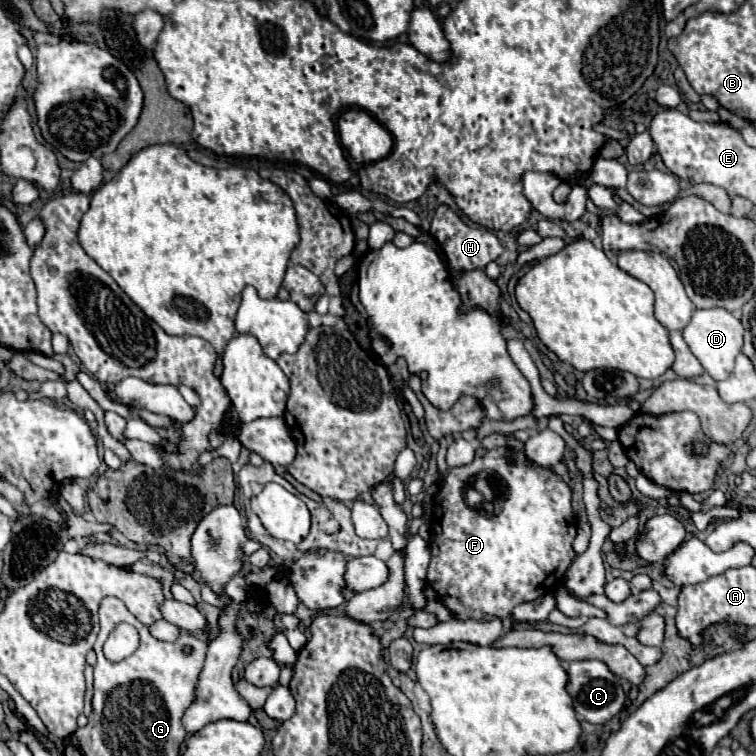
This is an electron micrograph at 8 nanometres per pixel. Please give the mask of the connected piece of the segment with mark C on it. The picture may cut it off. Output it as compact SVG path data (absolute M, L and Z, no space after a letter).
M579 660L579 662L569 662L567 664L567 692L573 700L573 708L579 714L579 718L591 722L591 724L605 724L613 716L617 716L625 704L625 692L619 684L619 678L609 672L605 664L599 660Z

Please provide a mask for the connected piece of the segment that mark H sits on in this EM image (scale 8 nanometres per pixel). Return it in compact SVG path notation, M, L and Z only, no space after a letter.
M441 204L435 210L435 216L431 220L431 228L429 234L437 240L437 244L443 248L445 256L455 262L451 264L451 270L461 272L461 270L473 270L473 268L485 268L491 260L497 260L503 254L503 242L487 228L481 226L469 226L465 224L459 214L449 208L447 204Z

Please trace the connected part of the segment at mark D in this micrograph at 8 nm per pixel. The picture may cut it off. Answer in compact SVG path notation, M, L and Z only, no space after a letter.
M709 308L709 310L695 310L691 322L683 330L683 338L695 358L701 362L705 372L715 380L721 382L725 380L735 364L735 356L741 352L743 346L743 326L741 322L727 312L725 308Z

